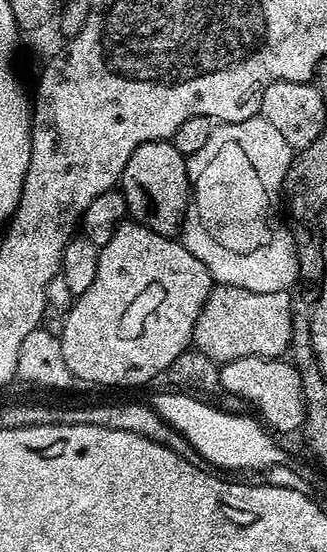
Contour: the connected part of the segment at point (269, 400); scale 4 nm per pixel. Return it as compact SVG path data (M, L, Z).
M249 356L241 360L224 362L219 367L219 379L224 391L232 399L244 398L259 409L258 417L272 431L280 430L283 434L291 434L302 427L307 413L307 404L303 392L304 377L299 373L298 366L287 360L278 358L258 358Z

